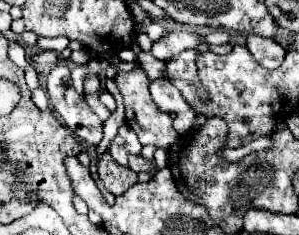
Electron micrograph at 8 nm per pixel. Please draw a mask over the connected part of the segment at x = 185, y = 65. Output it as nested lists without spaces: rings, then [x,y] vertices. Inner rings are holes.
[[[196,49],[183,50],[177,58],[173,60],[167,60],[165,62],[165,76],[169,80],[173,78],[179,78],[179,80],[185,80],[189,84],[195,86],[197,90],[197,96],[201,100],[207,100],[207,90],[203,88],[203,84],[199,84],[199,76],[197,76],[197,64],[195,64],[195,56],[197,56]]]

